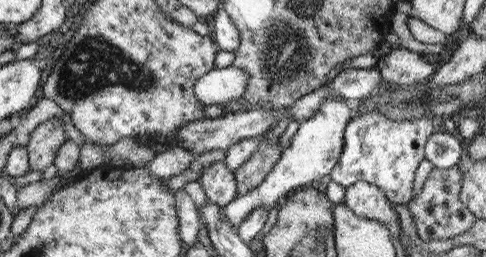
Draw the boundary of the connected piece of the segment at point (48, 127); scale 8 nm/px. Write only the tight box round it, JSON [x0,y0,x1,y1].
[26,116,68,170]

